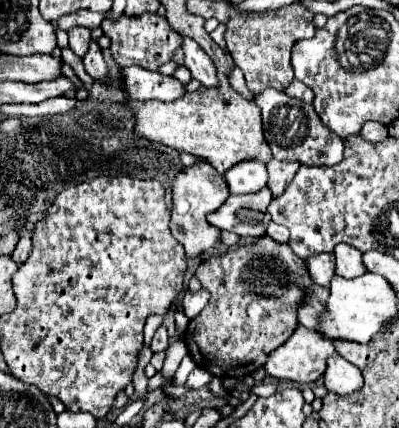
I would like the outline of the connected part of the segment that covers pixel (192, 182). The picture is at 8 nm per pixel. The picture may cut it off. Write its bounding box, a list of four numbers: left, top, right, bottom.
[170,165,230,259]

